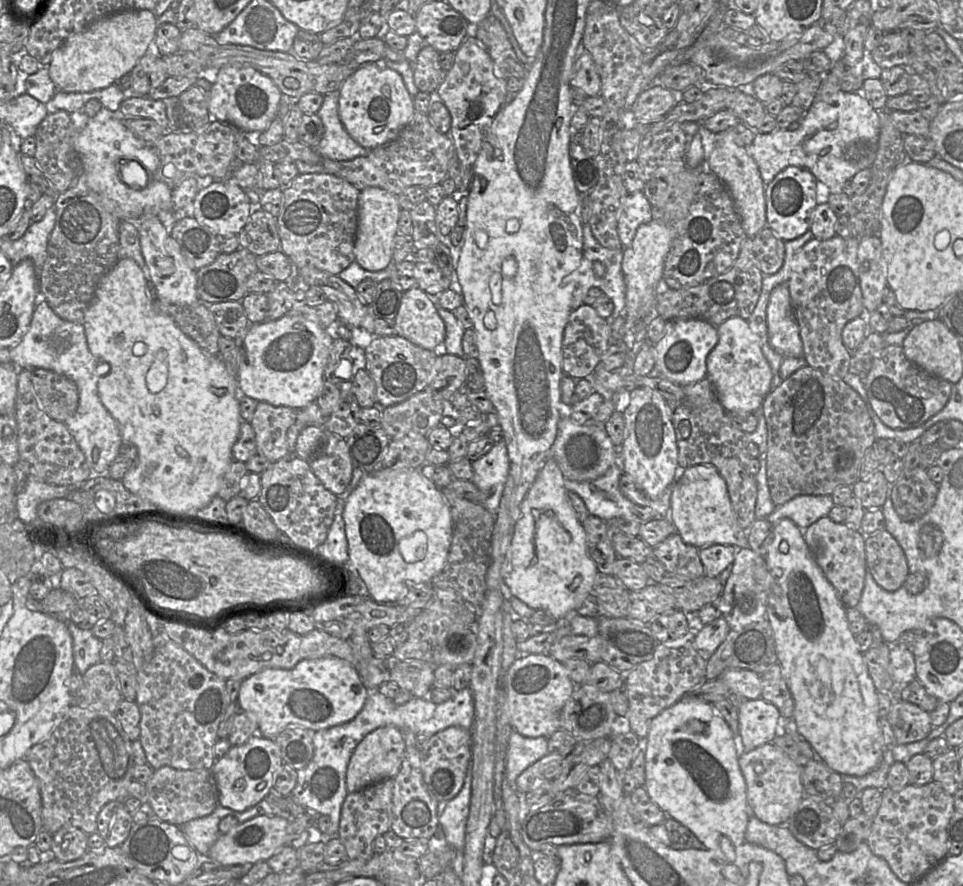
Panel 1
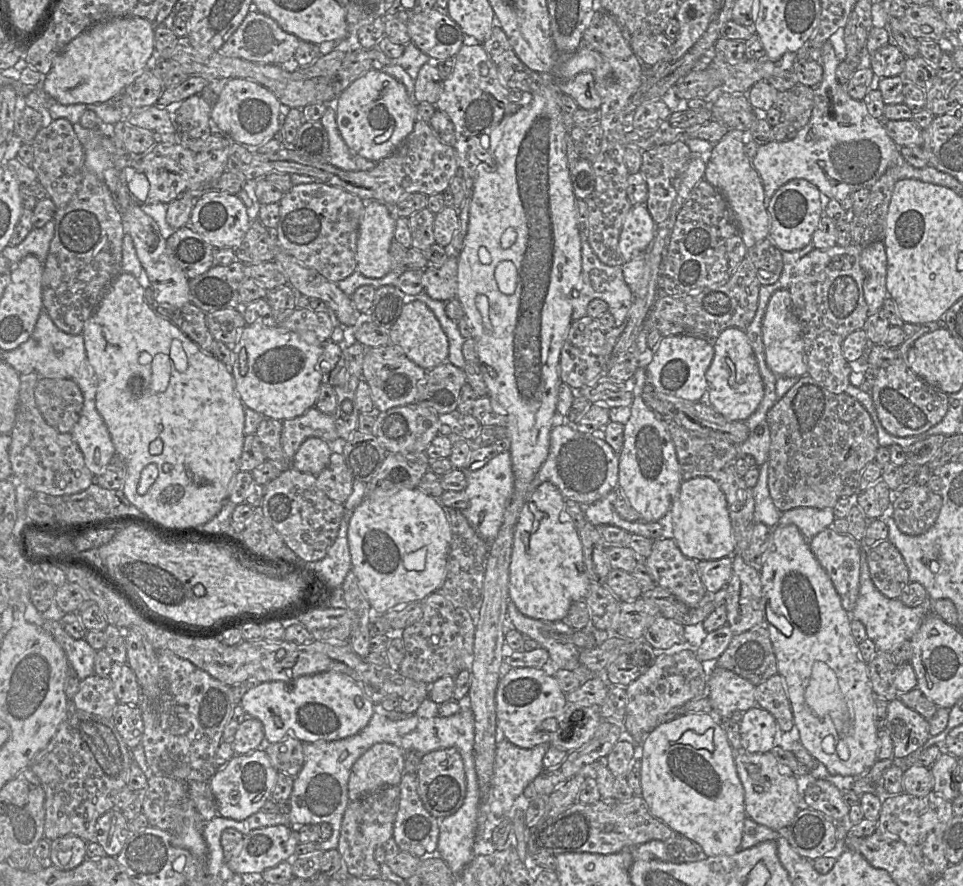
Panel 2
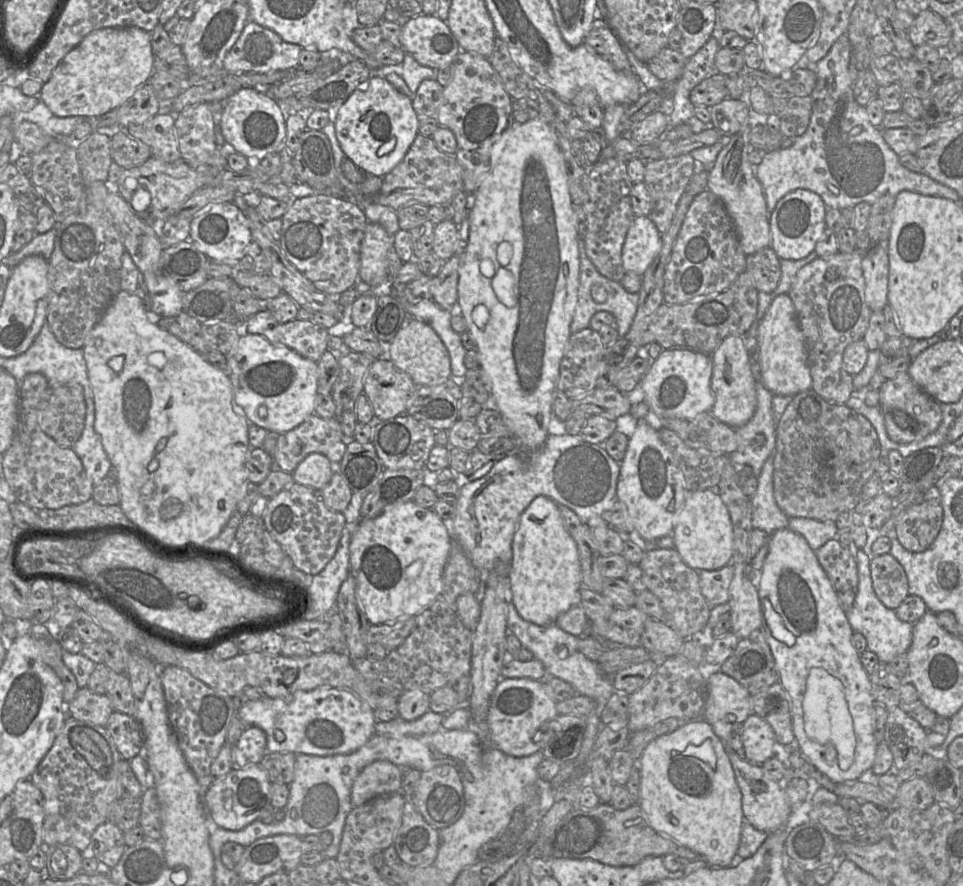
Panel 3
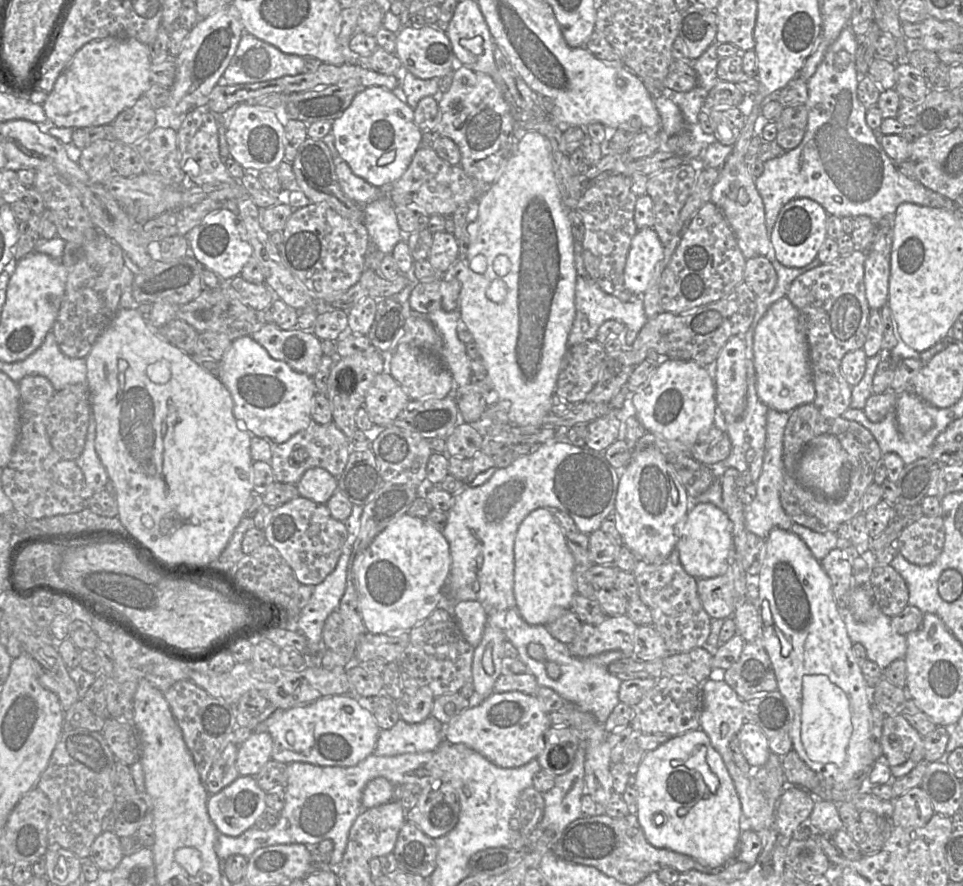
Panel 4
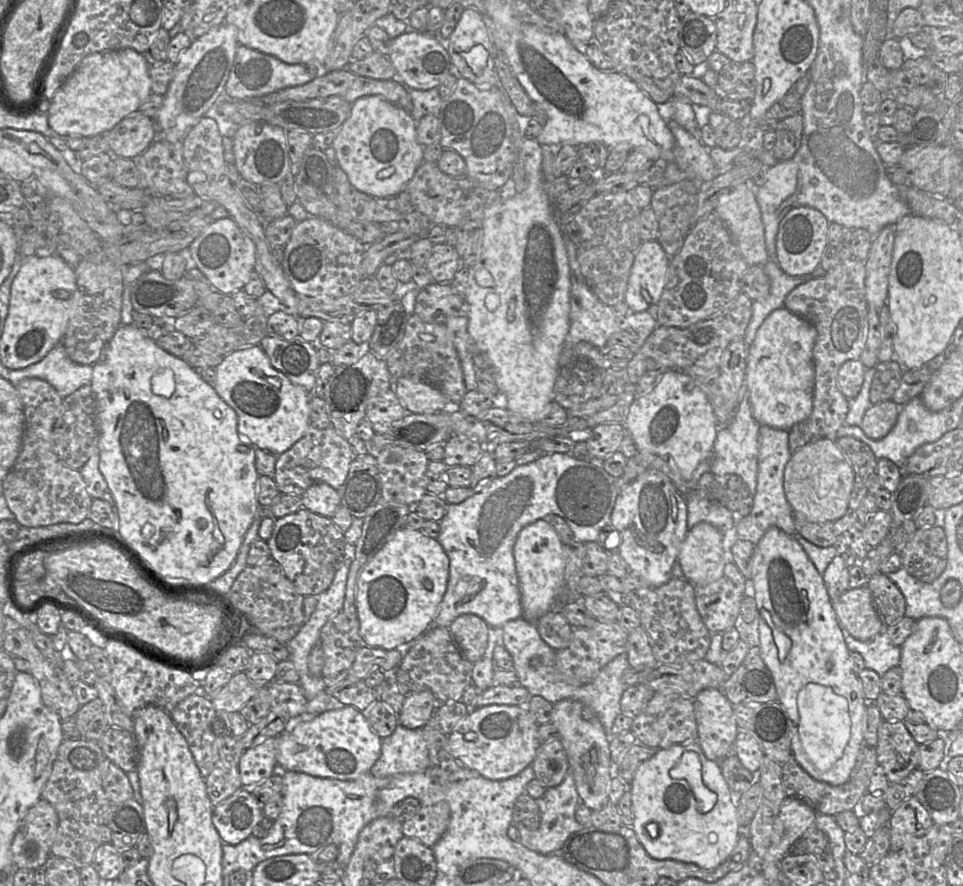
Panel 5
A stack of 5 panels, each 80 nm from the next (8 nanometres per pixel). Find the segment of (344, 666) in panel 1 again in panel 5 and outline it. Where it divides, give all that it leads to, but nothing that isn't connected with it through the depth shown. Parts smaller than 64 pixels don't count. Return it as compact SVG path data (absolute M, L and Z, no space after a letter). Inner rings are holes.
M343 706L325 711L309 721L295 720L290 729L278 737L276 759L279 770L352 781L370 773L381 755L381 740L363 712L352 706Z

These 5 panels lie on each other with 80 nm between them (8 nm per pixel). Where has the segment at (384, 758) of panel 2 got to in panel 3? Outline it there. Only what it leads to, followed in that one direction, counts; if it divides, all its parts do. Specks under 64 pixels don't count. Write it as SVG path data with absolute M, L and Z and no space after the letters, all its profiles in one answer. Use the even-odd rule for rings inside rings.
M379 760L366 766L355 778L351 789L354 807L387 794L401 791L403 769L387 761Z

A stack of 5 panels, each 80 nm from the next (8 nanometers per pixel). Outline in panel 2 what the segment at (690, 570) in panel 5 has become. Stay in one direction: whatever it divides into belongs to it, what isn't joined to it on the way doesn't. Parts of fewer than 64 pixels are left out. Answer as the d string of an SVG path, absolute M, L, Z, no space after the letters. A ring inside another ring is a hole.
M714 479L683 480L670 513L673 539L683 555L697 562L733 557L734 536L727 501Z

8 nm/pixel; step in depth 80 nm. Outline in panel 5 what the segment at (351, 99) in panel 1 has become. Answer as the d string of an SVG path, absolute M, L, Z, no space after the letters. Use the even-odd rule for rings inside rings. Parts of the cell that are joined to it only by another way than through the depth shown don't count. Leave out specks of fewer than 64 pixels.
M379 95L363 96L351 104L349 116L335 133L332 147L351 185L376 198L390 197L405 190L424 161L413 117Z

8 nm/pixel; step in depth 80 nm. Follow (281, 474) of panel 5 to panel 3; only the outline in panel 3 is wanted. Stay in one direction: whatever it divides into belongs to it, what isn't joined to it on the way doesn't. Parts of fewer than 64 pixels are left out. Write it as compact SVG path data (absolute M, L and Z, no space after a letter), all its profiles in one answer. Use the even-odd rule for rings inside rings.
M315 413L294 429L278 435L273 461L276 468L293 474L297 466L312 453L326 456L332 464L332 472L340 471L340 463L345 454L348 439L343 435L338 421L333 417L321 418Z

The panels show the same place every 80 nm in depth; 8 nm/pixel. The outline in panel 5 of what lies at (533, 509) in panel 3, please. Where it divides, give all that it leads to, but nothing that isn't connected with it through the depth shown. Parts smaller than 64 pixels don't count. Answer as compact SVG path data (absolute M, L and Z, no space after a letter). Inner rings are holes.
M539 519L521 529L513 546L513 556L521 593L522 618L536 623L557 605L564 587L562 542L550 523Z

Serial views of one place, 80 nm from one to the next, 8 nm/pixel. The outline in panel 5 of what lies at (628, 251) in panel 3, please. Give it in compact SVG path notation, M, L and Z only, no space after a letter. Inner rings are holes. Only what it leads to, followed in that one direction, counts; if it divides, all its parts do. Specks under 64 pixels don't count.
M658 240L642 242L635 256L625 294L625 302L633 312L647 311L652 304L657 304L663 293L669 270L670 257L666 254Z

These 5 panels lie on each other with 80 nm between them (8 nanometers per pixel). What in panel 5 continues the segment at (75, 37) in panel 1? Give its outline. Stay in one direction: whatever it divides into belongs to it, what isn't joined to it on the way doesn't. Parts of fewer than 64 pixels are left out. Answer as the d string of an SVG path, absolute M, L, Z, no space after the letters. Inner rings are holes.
M126 48L115 51L99 52L86 56L71 76L56 91L47 110L51 129L61 137L91 137L109 132L122 119L140 110L151 94L149 66L143 54Z

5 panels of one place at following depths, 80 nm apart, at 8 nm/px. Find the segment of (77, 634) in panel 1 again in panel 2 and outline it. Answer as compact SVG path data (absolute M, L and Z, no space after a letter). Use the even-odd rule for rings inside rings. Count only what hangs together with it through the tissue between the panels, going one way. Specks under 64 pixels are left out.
M40 613L45 620L43 629L52 635L54 640L64 650L69 664L75 669L79 680L84 680L94 674L94 660L97 651L88 642L72 638L63 628L60 621L49 619Z

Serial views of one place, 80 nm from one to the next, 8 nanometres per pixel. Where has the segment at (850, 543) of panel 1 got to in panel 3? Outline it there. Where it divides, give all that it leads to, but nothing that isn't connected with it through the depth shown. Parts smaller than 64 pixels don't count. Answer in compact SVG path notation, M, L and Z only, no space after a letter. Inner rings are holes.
M836 539L827 541L814 552L831 581L842 609L847 613L853 606L858 589L856 557Z

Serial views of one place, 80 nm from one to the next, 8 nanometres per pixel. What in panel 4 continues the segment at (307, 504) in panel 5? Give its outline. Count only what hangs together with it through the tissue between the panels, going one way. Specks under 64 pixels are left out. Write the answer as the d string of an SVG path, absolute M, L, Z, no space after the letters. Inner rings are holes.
M316 467L308 469L296 484L300 496L319 504L326 504L336 492L338 482L327 470Z

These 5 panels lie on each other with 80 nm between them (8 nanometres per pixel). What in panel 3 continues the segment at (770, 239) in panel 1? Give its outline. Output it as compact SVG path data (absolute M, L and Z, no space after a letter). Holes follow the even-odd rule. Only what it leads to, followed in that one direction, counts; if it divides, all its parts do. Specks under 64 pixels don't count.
M772 246L764 248L746 259L746 271L751 275L759 292L773 292L780 283L780 258Z

